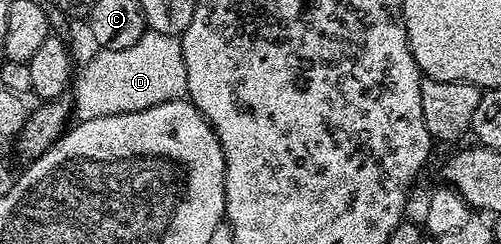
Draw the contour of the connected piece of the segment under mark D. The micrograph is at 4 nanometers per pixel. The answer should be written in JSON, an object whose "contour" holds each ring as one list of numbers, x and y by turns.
{"contour":[[145,31,142,39,132,47,125,47,123,51,110,51,101,48,84,65,84,70,77,72,74,77,74,117,77,122,98,119,106,115,122,115,134,111,146,111,146,107,154,107,158,103,181,100,187,94,186,87,186,59,182,59,182,47,179,37,162,35]]}

